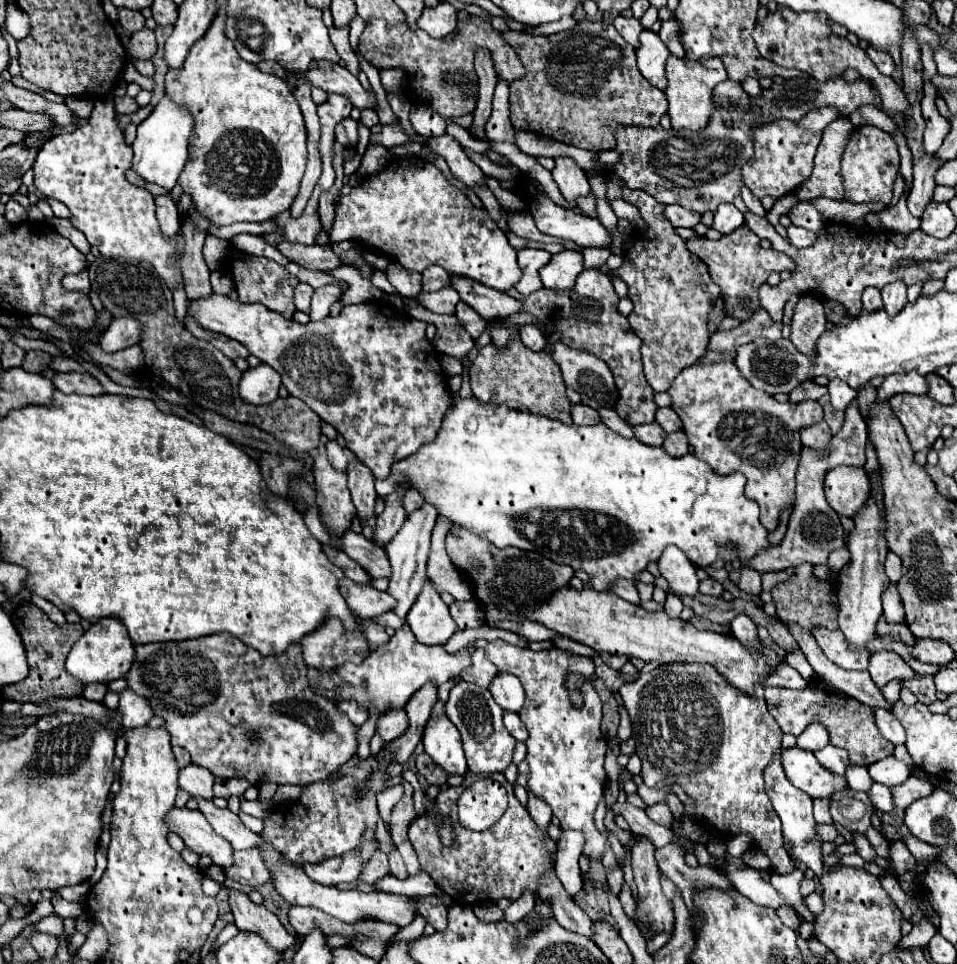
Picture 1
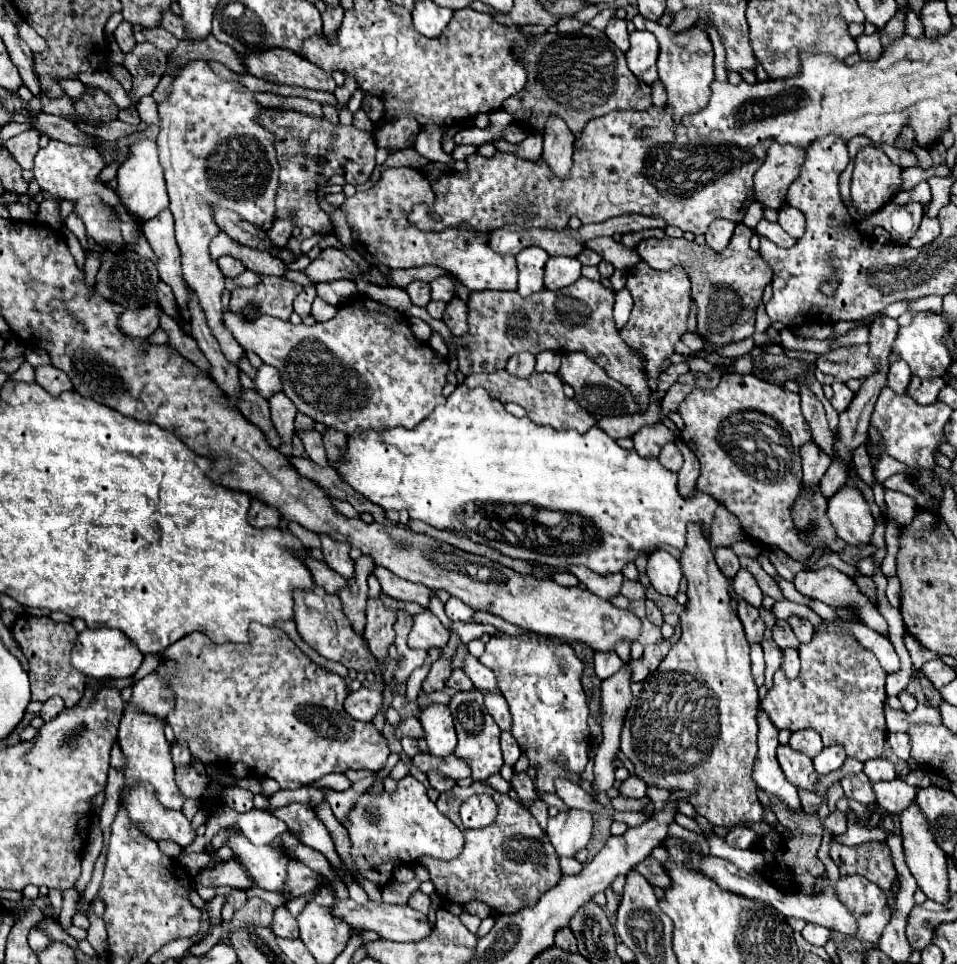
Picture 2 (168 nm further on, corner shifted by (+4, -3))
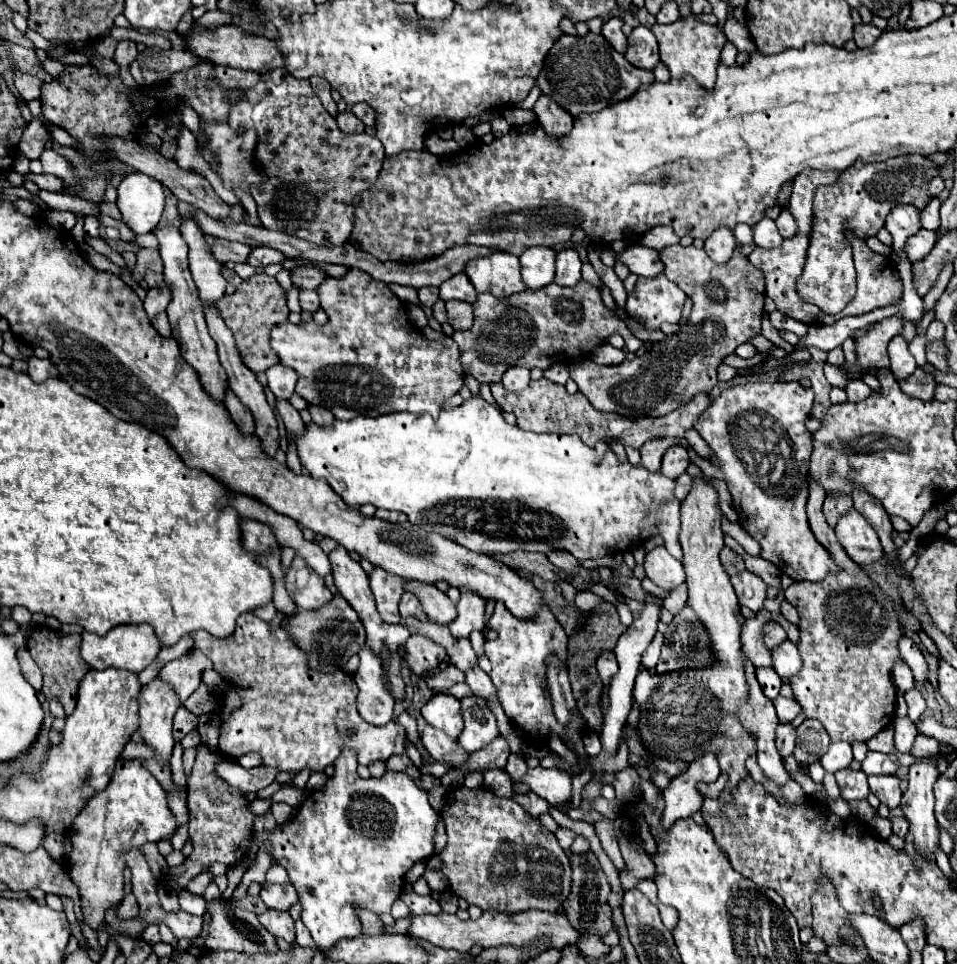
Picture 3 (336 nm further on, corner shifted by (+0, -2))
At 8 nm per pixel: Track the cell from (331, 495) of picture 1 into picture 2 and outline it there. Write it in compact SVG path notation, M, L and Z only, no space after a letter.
M320 536L322 540L322 554L324 554L324 562L336 570L340 576L344 576L346 580L350 580L354 576L354 562L348 556L350 546L348 544L338 544L328 536Z

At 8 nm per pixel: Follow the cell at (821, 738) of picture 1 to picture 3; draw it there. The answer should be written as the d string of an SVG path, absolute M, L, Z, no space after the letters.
M806 719L796 729L794 757L798 763L802 763L802 765L816 763L828 751L828 747L830 747L830 737L820 721Z

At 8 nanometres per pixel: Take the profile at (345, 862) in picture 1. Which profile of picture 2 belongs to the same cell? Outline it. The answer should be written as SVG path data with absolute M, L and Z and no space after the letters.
M290 860L288 868L286 868L286 884L284 884L284 894L290 898L300 898L310 894L316 888L316 882L320 878L318 872L310 870L306 864L298 862L298 860Z

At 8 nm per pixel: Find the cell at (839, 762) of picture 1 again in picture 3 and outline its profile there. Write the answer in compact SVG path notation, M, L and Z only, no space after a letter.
M846 741L832 743L828 753L820 759L826 773L836 773L840 769L846 769L852 763L852 747Z

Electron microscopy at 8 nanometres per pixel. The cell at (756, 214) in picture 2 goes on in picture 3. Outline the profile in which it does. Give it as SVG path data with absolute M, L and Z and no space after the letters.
M738 225L736 229L734 229L734 237L736 237L736 241L738 243L752 243L752 239L754 239L754 233L752 233L752 227L750 225Z

